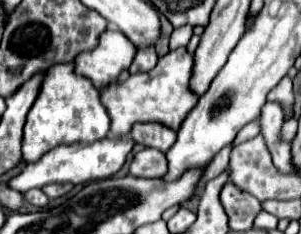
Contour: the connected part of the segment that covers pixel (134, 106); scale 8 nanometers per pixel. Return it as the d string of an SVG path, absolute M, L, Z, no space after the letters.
M179 47L161 57L153 71L129 75L129 79L123 81L121 85L113 83L101 89L103 105L107 107L111 117L111 133L115 137L129 135L135 123L161 123L177 131L185 121L187 113L199 103L199 95L195 95L189 89L191 75L193 75L193 55L187 51L187 47Z

